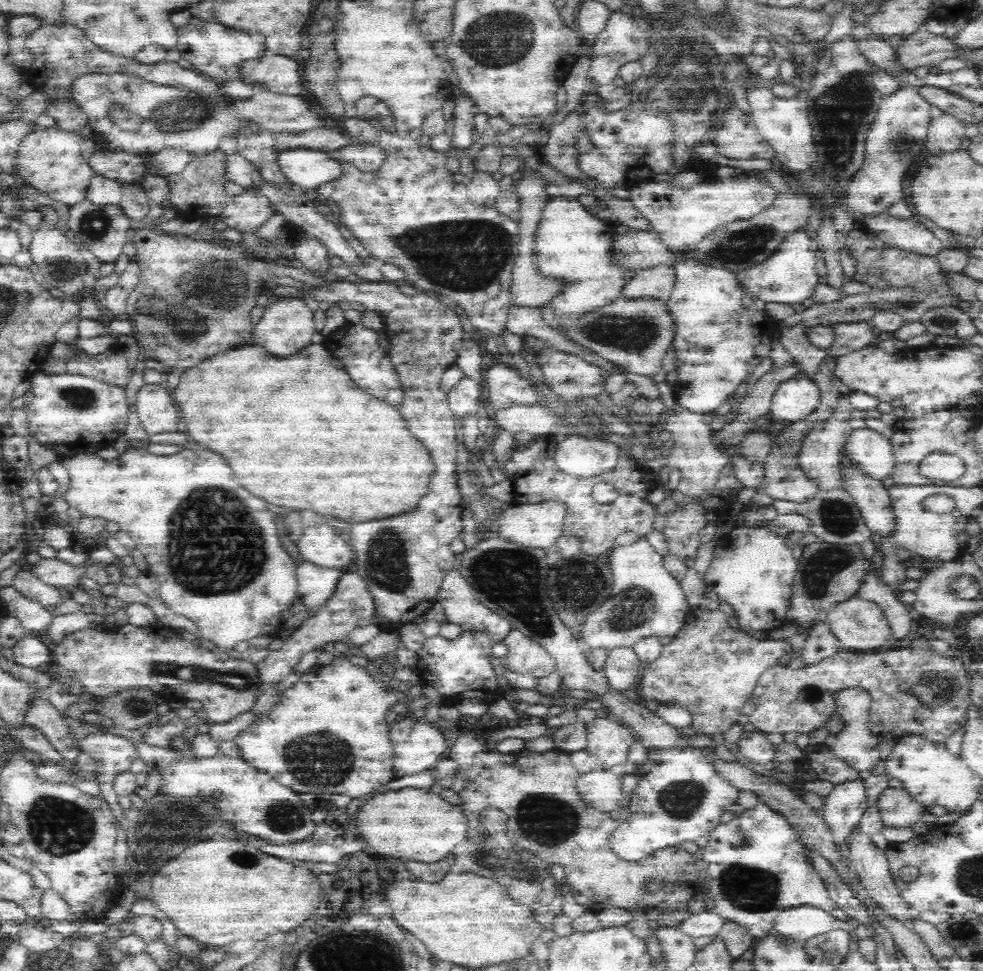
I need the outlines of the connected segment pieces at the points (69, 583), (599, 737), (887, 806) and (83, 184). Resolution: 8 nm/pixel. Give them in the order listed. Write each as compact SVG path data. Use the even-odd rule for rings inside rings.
M42 558L32 568L32 574L52 588L66 588L68 592L76 592L78 590L76 586L78 586L80 578L84 578L86 570L64 564L58 558Z
M596 718L594 722L588 722L588 734L586 734L586 752L598 758L602 770L618 770L628 760L628 750L636 742L630 728L614 722L614 720L602 720Z
M898 784L884 790L884 794L878 798L878 804L884 828L912 828L916 822L922 822L922 816L926 814L926 810L916 804Z
M36 128L32 134L26 134L20 140L14 174L20 178L20 182L30 184L40 194L50 196L52 200L72 208L86 200L88 184L94 178L90 162L82 158L82 148L80 148L82 142L84 138L78 132L66 132L60 128L58 130Z

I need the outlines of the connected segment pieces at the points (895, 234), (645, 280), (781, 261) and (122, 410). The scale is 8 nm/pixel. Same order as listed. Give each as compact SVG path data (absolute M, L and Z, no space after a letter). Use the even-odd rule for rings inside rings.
M878 212L866 216L862 222L868 226L868 230L878 234L878 240L882 240L884 246L920 252L922 256L934 256L946 246L926 228L924 222L918 222L916 218L896 218L888 212Z
M650 268L644 270L640 274L636 274L634 278L630 278L618 298L622 300L660 300L660 302L668 302L672 292L676 286L676 272L674 268Z
M802 230L794 236L790 236L772 258L766 262L752 266L738 276L738 282L746 288L746 292L762 302L778 302L778 304L802 304L806 298L812 298L818 284L824 282L816 272L816 262L820 254L816 254L814 242L808 238L808 234Z
M38 370L28 380L32 384L30 402L26 406L28 430L46 450L60 456L58 462L78 454L96 456L100 448L112 448L114 440L124 436L132 408L126 388L80 374L50 374L44 370Z

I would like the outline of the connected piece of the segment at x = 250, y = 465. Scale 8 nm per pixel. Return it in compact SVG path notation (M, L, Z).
M324 342L310 344L306 352L310 352L310 358L304 352L300 352L300 354L296 352L292 356L280 358L280 356L266 352L262 346L246 344L242 348L226 350L222 354L216 354L216 356L196 364L196 366L192 366L192 368L186 368L178 378L176 390L170 392L172 400L178 408L178 414L180 414L182 432L186 432L188 438L194 440L194 444L204 444L208 450L220 454L230 464L238 482L242 482L244 488L248 488L258 498L262 498L270 504L276 504L278 508L314 510L314 512L320 512L324 516L334 516L334 518L346 520L348 524L368 522L368 518L386 518L386 516L392 516L392 514L398 514L404 510L412 510L412 506L416 506L416 502L420 500L420 494L424 494L430 472L432 472L432 462L430 462L428 450L424 450L426 446L422 446L422 442L408 430L410 426L404 420L404 414L400 414L398 410L388 406L388 402L374 398L366 390L358 388L350 380L348 372L340 364L340 360L328 350L328 346Z

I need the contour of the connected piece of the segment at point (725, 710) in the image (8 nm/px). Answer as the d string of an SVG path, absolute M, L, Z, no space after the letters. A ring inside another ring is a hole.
M706 598L696 610L692 610L686 618L686 622L682 624L680 632L674 636L674 642L664 646L662 654L658 660L654 660L652 664L648 664L648 668L644 670L644 676L640 680L638 692L642 700L656 700L656 702L666 702L666 704L680 704L690 708L690 712L694 714L694 730L698 734L724 734L728 732L734 724L738 724L740 720L740 706L744 704L744 700L748 696L752 696L760 676L774 668L780 666L782 656L790 654L794 650L794 646L790 646L788 640L774 640L774 638L754 638L748 632L738 632L734 628L730 628L726 614L718 610L718 604L712 602L710 598Z

